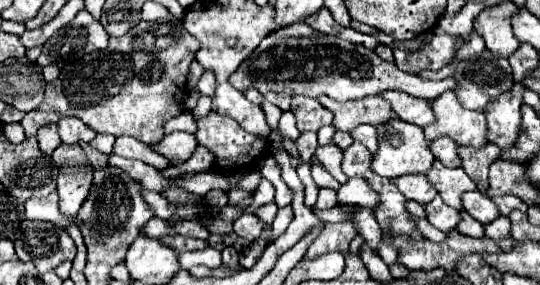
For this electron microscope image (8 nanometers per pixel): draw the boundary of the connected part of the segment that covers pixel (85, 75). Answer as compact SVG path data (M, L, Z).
M140 21L126 35L112 37L110 45L104 51L84 55L80 61L70 63L68 69L62 69L60 77L46 85L44 105L26 113L26 117L20 121L24 133L36 135L40 127L58 123L62 117L78 117L98 133L110 133L114 137L130 135L144 143L160 143L160 139L164 137L164 123L184 111L184 79L196 51L198 41L182 27L180 21Z

